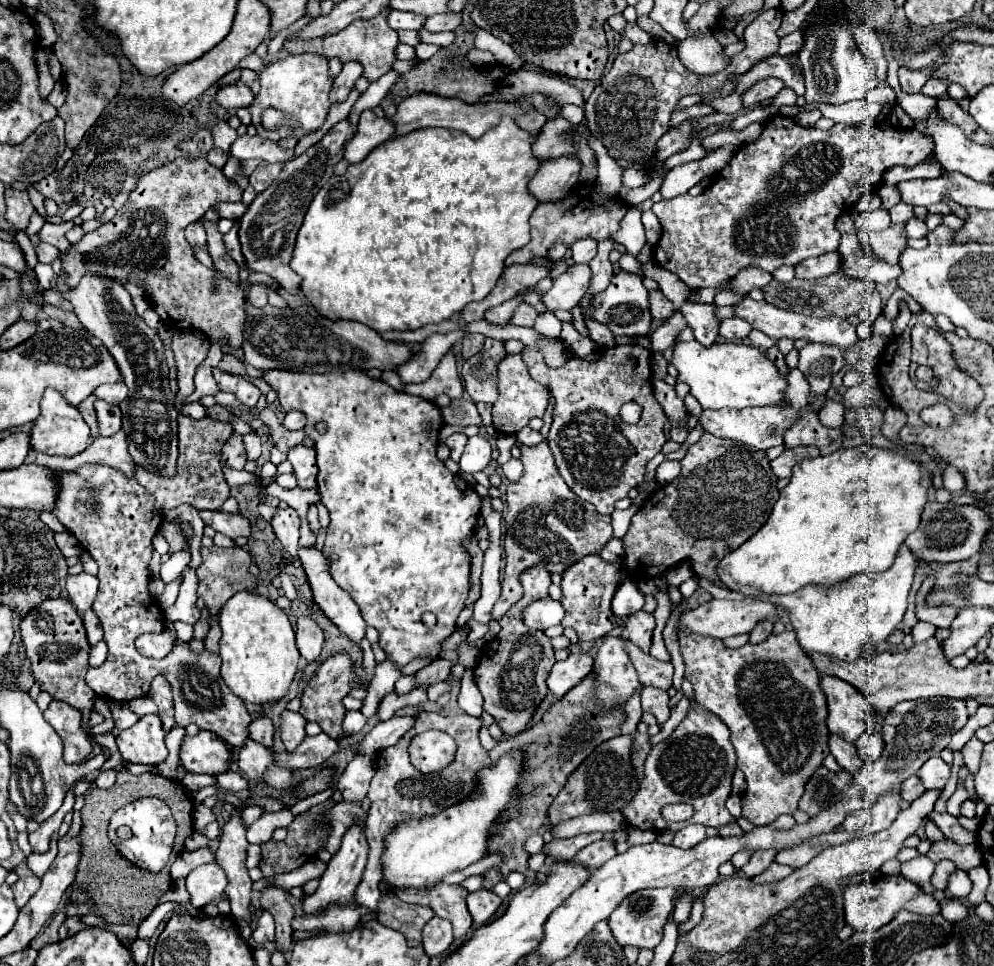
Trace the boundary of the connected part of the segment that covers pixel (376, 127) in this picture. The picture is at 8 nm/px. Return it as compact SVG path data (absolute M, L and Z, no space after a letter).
M366 109L360 115L360 123L358 123L358 133L352 137L352 141L346 145L344 151L344 159L348 163L358 163L362 161L374 147L378 147L380 143L392 139L394 133L394 125L388 119L380 119L374 115L374 111Z

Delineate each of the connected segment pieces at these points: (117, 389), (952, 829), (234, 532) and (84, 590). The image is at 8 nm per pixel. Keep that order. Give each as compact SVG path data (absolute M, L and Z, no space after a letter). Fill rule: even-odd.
M106 383L106 385L98 387L94 391L94 395L96 395L96 399L102 399L102 401L106 401L110 405L120 405L126 399L128 389L126 389L124 383L116 383L116 385L114 383Z
M932 813L930 821L934 821L940 827L940 831L944 833L946 839L952 839L958 845L966 845L966 843L974 843L976 841L974 835L970 831L966 831L958 823L958 819L952 817L952 815L948 815L948 813Z
M200 511L200 517L202 517L204 525L210 525L214 531L220 531L230 539L250 537L252 525L240 513L232 515L232 513L224 513L224 511Z
M78 573L78 575L68 575L66 579L68 599L78 611L86 611L92 607L96 599L96 589L98 589L98 579L94 575Z

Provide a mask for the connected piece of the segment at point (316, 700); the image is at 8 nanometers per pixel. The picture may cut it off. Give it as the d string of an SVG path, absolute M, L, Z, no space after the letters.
M336 653L332 657L328 657L312 675L312 679L308 681L308 687L302 691L302 707L300 707L300 715L306 721L316 721L322 731L326 735L330 735L332 739L342 739L346 737L344 729L342 729L342 721L346 715L346 707L342 705L342 699L356 687L360 687L360 677L354 671L354 663L346 653Z

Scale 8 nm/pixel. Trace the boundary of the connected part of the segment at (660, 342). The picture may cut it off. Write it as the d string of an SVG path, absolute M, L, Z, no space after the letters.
M674 313L670 319L666 319L662 325L658 325L654 329L654 333L650 335L652 339L652 351L662 353L666 347L674 345L674 335L680 333L686 327L686 319L680 313Z

